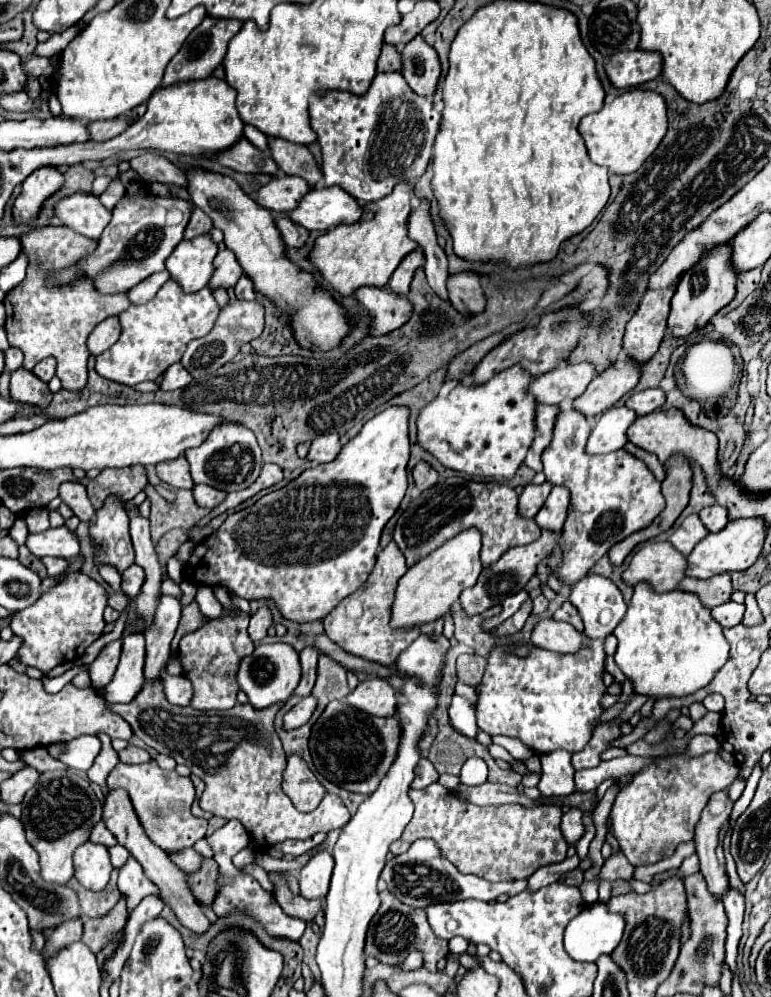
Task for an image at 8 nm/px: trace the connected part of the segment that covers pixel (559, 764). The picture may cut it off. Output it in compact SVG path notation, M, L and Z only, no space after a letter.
M558 749L544 755L544 775L538 783L538 791L544 797L570 795L576 791L574 785L574 767L570 765L570 753Z

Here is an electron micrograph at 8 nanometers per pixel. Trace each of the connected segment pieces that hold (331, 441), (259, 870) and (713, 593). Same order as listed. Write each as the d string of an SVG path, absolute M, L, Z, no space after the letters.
M320 435L312 441L306 459L310 463L330 463L340 453L340 449L342 445L338 435Z
M255 863L249 864L243 868L243 871L250 874L254 879L256 879L263 889L266 891L272 892L274 886L268 879L267 872L260 866Z
M720 575L720 577L710 577L710 579L690 579L684 577L678 585L678 591L686 591L686 593L694 593L700 597L702 605L706 609L712 609L716 605L722 605L726 601L730 601L730 593L732 593L732 583L730 583L730 575Z

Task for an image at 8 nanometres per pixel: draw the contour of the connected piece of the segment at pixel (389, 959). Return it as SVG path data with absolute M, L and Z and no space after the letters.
M382 891L380 897L382 897L382 905L376 911L376 917L372 917L372 925L370 925L368 937L366 937L366 955L376 957L380 963L396 965L410 951L418 949L418 951L424 953L424 967L428 971L436 973L438 971L438 961L448 955L448 941L434 935L432 927L428 925L426 911L424 909L412 909L412 907L400 903L388 891Z

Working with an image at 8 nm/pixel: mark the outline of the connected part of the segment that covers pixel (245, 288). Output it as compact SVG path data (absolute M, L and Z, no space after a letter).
M240 277L240 281L234 287L234 293L238 299L246 299L246 301L256 299L256 293L252 289L252 281L248 281L248 277Z

